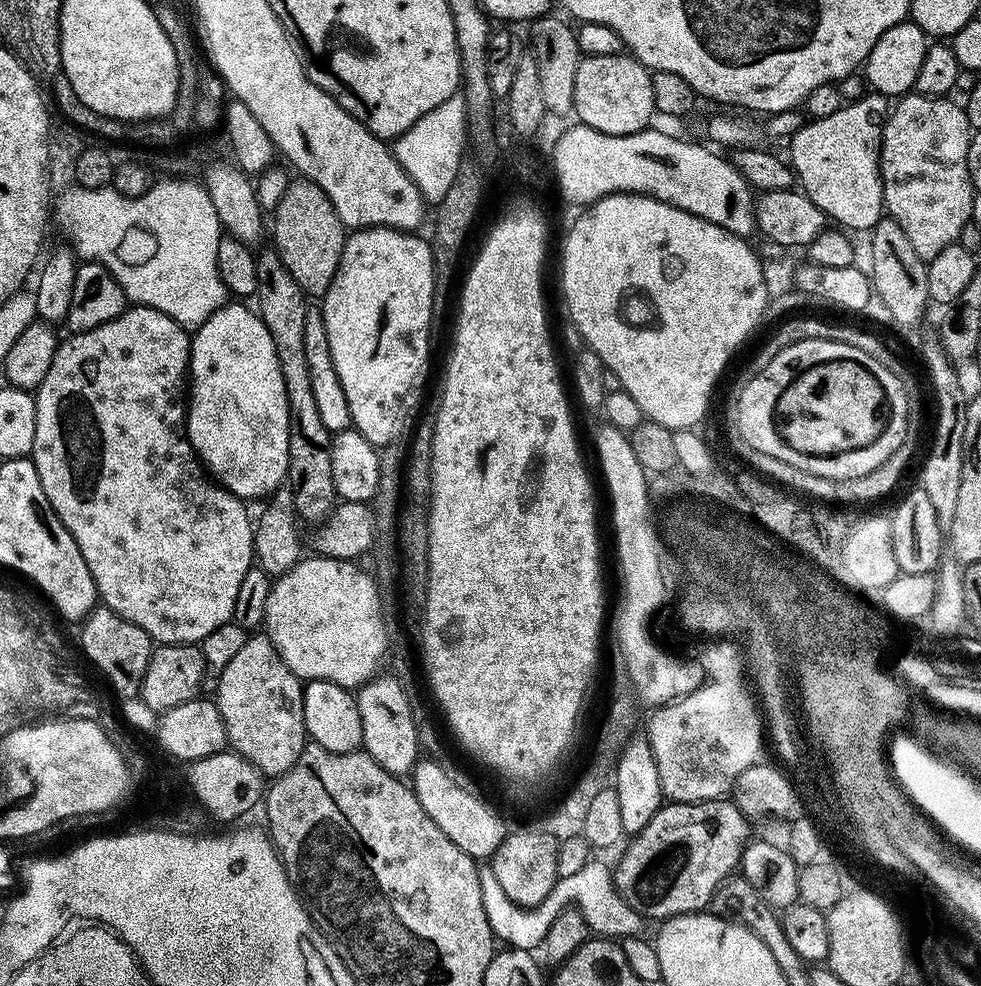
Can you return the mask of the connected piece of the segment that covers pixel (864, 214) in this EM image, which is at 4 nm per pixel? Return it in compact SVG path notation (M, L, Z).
M872 90L868 94L869 96L864 96L829 116L820 116L817 120L809 119L790 137L790 163L804 195L810 198L810 202L814 202L814 206L818 206L818 210L825 212L829 221L836 223L837 220L841 229L853 228L853 233L856 234L864 234L873 229L886 212L880 177L880 129L890 100L877 91Z

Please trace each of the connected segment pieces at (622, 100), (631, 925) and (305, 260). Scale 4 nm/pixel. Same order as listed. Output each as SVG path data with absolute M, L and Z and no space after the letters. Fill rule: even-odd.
M631 54L584 56L574 79L573 106L579 123L607 136L642 132L653 123L656 112L652 72Z
M596 860L582 865L565 877L559 877L550 894L535 906L521 906L510 902L498 878L494 877L491 865L479 867L479 885L482 889L482 906L485 907L493 937L497 941L508 943L505 945L511 949L535 949L544 940L554 918L569 906L575 906L587 922L589 931L602 938L621 940L628 936L638 936L643 933L642 928L646 925L645 919L621 898L611 867Z
M295 177L288 183L280 202L272 211L273 249L302 288L305 295L316 298L328 292L336 273L347 233L329 196L320 186L307 177Z

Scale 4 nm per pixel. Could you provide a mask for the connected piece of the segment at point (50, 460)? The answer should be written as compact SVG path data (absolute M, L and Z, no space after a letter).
M128 306L116 320L67 338L69 340L65 344L63 341L57 347L54 362L50 362L50 370L46 370L46 378L42 378L39 388L34 392L37 422L30 458L42 482L42 490L46 490L46 498L58 514L62 526L66 526L74 542L78 542L78 550L82 550L82 558L86 558L86 566L90 566L96 594L103 607L134 622L134 626L142 626L142 630L146 630L146 634L150 634L157 645L199 645L206 634L210 634L210 630L218 630L218 626L232 619L234 602L238 602L238 586L242 586L242 578L246 578L246 574L254 567L254 520L248 517L244 509L247 508L245 501L228 489L221 488L209 475L188 440L185 396L186 381L190 376L188 357L192 355L189 329L153 308Z

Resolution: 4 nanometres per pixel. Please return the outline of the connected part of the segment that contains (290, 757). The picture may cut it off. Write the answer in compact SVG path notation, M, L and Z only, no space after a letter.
M264 634L251 635L220 675L214 702L219 706L223 724L227 728L229 747L251 761L265 777L275 778L285 773L298 760L298 755L308 743L305 715L302 713L303 685L300 677L293 674L281 660L272 640Z

